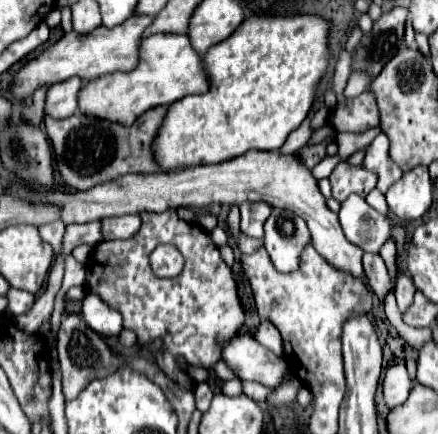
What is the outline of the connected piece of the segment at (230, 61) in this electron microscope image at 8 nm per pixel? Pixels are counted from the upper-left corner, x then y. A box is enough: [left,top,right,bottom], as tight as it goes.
[152,16,328,170]

